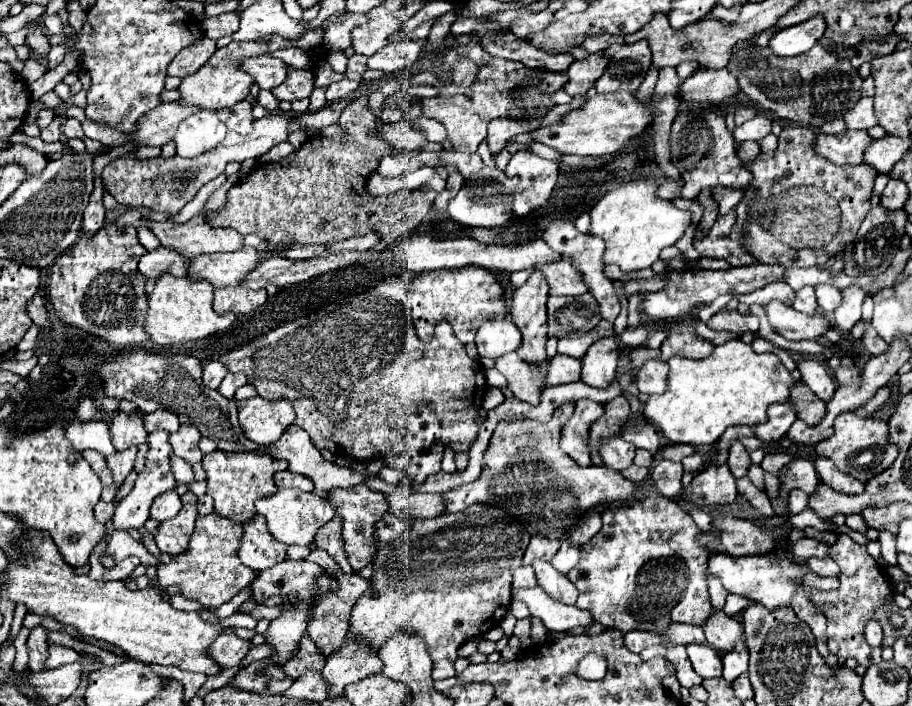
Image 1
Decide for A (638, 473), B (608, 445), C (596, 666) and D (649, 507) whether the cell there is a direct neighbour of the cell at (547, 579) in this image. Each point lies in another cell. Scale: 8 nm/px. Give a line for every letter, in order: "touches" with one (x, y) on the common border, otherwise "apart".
A: apart
B: apart
C: apart
D: touches (575, 587)

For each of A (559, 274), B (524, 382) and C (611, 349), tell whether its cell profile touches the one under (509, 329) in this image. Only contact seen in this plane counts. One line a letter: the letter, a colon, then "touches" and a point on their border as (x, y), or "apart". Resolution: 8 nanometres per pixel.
A: apart
B: touches (505, 353)
C: apart

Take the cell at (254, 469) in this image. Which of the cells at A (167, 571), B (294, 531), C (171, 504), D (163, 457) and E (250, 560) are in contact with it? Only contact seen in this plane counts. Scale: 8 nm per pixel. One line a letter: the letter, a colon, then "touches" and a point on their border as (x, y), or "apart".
A: touches (227, 517)
B: touches (262, 497)
C: apart
D: apart
E: touches (249, 519)

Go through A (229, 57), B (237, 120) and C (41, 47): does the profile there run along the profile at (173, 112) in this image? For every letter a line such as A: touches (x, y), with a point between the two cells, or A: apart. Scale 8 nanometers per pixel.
A: touches (189, 104)
B: apart
C: apart

